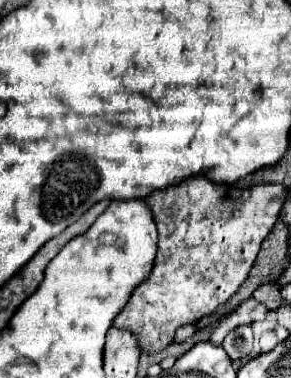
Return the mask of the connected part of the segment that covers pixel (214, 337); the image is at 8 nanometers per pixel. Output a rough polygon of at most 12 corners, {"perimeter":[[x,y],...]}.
{"perimeter":[[249,298],[213,330],[215,346],[241,324],[265,320],[269,308]]}

